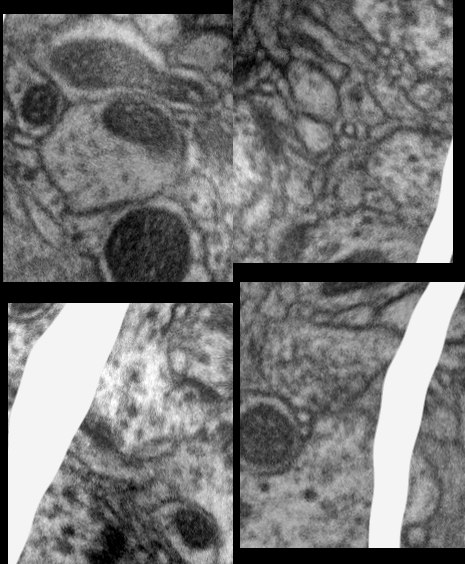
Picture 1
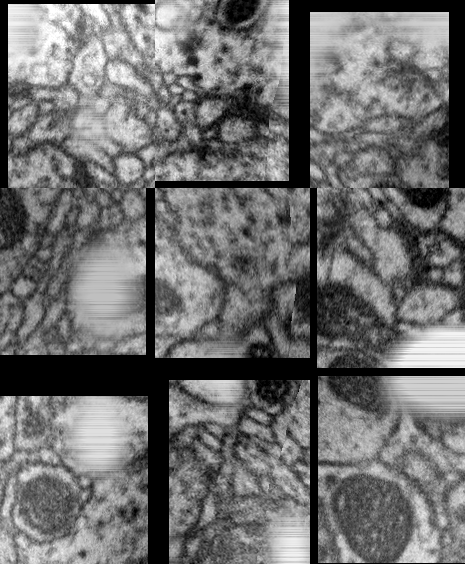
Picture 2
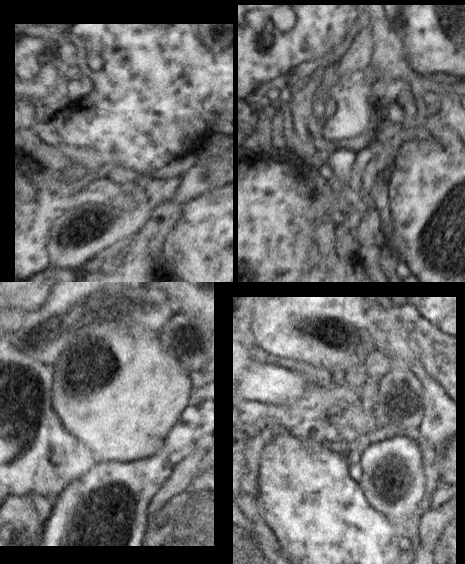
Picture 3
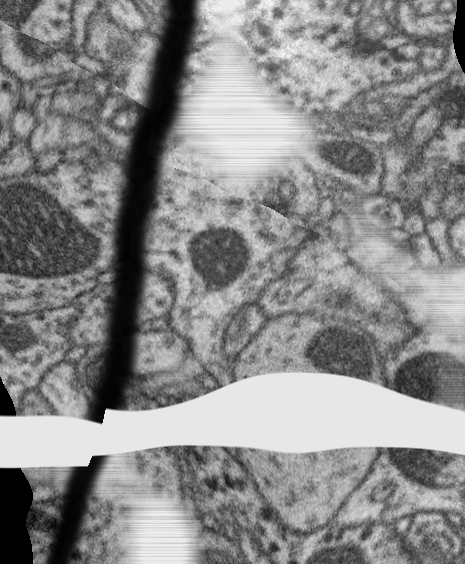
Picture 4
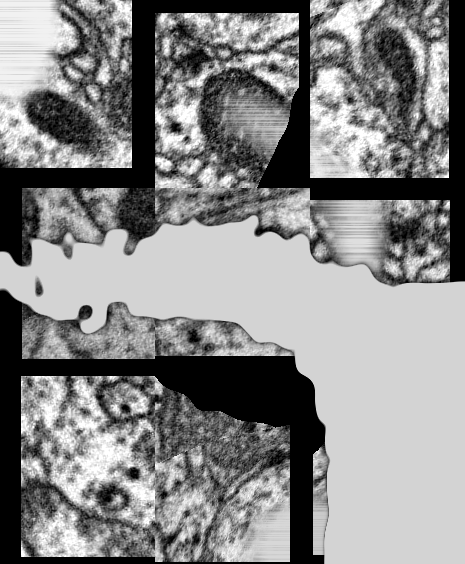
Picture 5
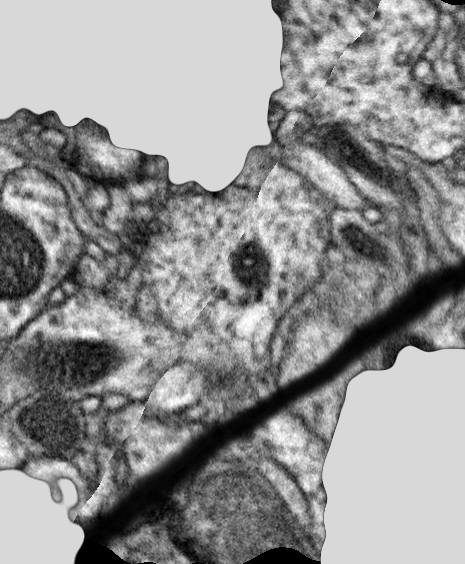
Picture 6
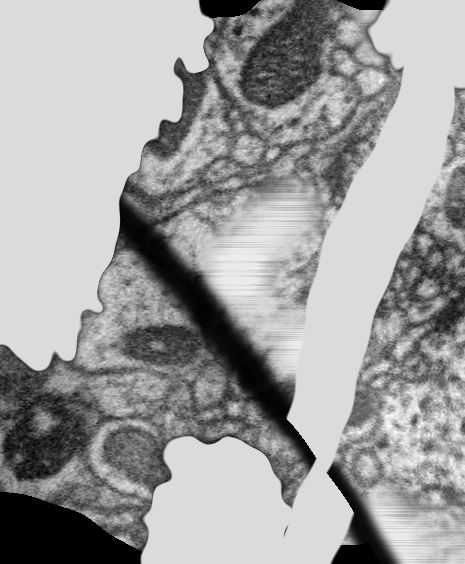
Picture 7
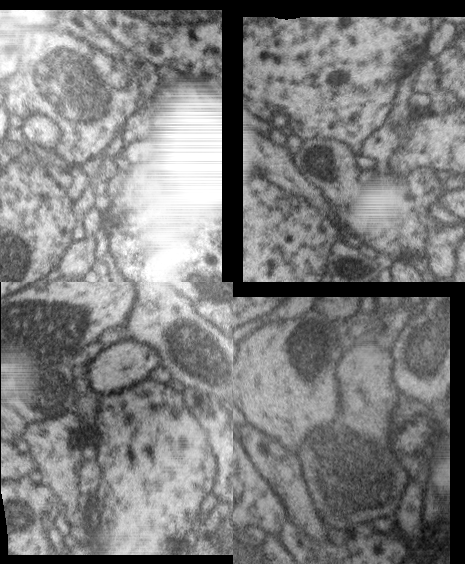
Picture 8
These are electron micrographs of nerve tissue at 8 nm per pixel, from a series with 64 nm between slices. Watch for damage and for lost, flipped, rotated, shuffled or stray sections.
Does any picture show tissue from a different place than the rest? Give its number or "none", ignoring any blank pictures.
none

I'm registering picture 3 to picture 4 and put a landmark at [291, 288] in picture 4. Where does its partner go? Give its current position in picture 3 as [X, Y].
[140, 296]

